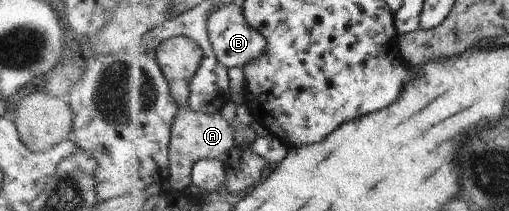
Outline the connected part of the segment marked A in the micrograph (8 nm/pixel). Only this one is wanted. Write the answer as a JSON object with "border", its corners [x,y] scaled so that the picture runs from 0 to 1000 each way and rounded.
{"border":[[[373,502],[360,507],[340,597],[336,697],[336,891],[361,910],[379,863],[379,796],[401,754],[438,754],[464,673],[464,588],[440,550],[438,526],[387,526]]]}

